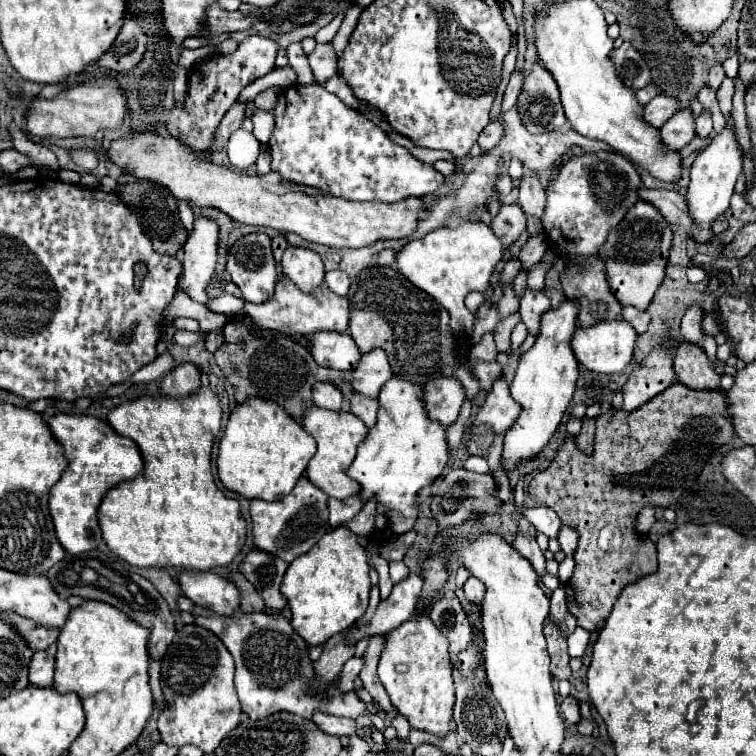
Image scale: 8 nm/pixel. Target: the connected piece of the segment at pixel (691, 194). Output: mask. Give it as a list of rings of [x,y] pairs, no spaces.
[[[727,115],[725,127],[719,135],[713,137],[713,141],[697,155],[697,159],[691,165],[691,181],[687,189],[687,203],[691,209],[691,217],[695,221],[693,229],[693,239],[699,243],[709,243],[713,239],[711,223],[715,221],[717,215],[725,213],[729,209],[729,199],[735,189],[735,181],[741,175],[741,157],[743,151],[737,143],[737,133],[735,133],[735,121],[731,115]]]

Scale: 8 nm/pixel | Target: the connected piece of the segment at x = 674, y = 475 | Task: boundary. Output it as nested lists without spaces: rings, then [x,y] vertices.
[[[673,383],[669,389],[665,389],[663,393],[655,395],[651,401],[647,401],[645,405],[641,405],[639,409],[635,409],[635,411],[631,411],[631,413],[627,413],[625,409],[617,409],[617,411],[607,411],[605,415],[601,415],[601,417],[597,419],[595,445],[593,445],[593,453],[591,453],[591,455],[585,455],[585,453],[577,447],[575,435],[565,435],[565,439],[563,439],[561,447],[557,449],[557,453],[555,453],[551,465],[549,465],[543,473],[537,473],[537,475],[531,479],[529,497],[531,497],[535,503],[539,503],[539,505],[551,507],[551,509],[559,515],[559,519],[561,519],[563,525],[573,527],[573,529],[579,533],[579,545],[577,545],[577,551],[575,551],[575,555],[573,555],[573,559],[575,559],[575,573],[573,573],[573,577],[565,583],[567,605],[569,605],[569,611],[577,617],[577,625],[581,625],[583,629],[587,629],[587,631],[591,631],[591,633],[593,633],[593,631],[599,631],[601,625],[603,625],[603,621],[609,617],[609,613],[611,613],[611,609],[613,609],[617,597],[621,595],[623,587],[629,585],[629,583],[633,583],[633,581],[635,581],[637,577],[641,577],[641,575],[647,575],[647,573],[657,571],[655,543],[649,541],[649,539],[641,539],[639,531],[635,529],[637,513],[639,513],[643,507],[647,507],[647,505],[649,505],[649,507],[655,507],[655,509],[657,509],[657,507],[665,509],[665,507],[669,507],[671,503],[679,501],[679,497],[697,481],[699,473],[701,473],[703,467],[709,463],[709,457],[711,457],[719,447],[729,445],[735,437],[737,437],[737,435],[735,435],[733,421],[729,419],[729,407],[727,407],[727,397],[725,397],[725,393],[723,393],[723,391],[693,391],[693,389],[689,389],[689,387],[681,385],[681,383]]]

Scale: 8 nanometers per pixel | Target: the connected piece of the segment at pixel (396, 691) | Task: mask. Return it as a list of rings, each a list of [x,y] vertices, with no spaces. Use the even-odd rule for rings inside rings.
[[[413,615],[409,621],[385,635],[383,653],[379,659],[379,679],[387,689],[391,703],[397,711],[409,719],[413,729],[423,729],[445,737],[451,729],[451,713],[455,705],[455,689],[451,679],[451,659],[447,651],[445,635],[433,625],[427,615]],[[397,665],[407,665],[405,673],[399,673]]]

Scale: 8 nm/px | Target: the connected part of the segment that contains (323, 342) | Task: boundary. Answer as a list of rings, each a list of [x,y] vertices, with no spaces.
[[[315,333],[311,343],[311,353],[321,367],[353,371],[361,361],[361,351],[349,333]]]

